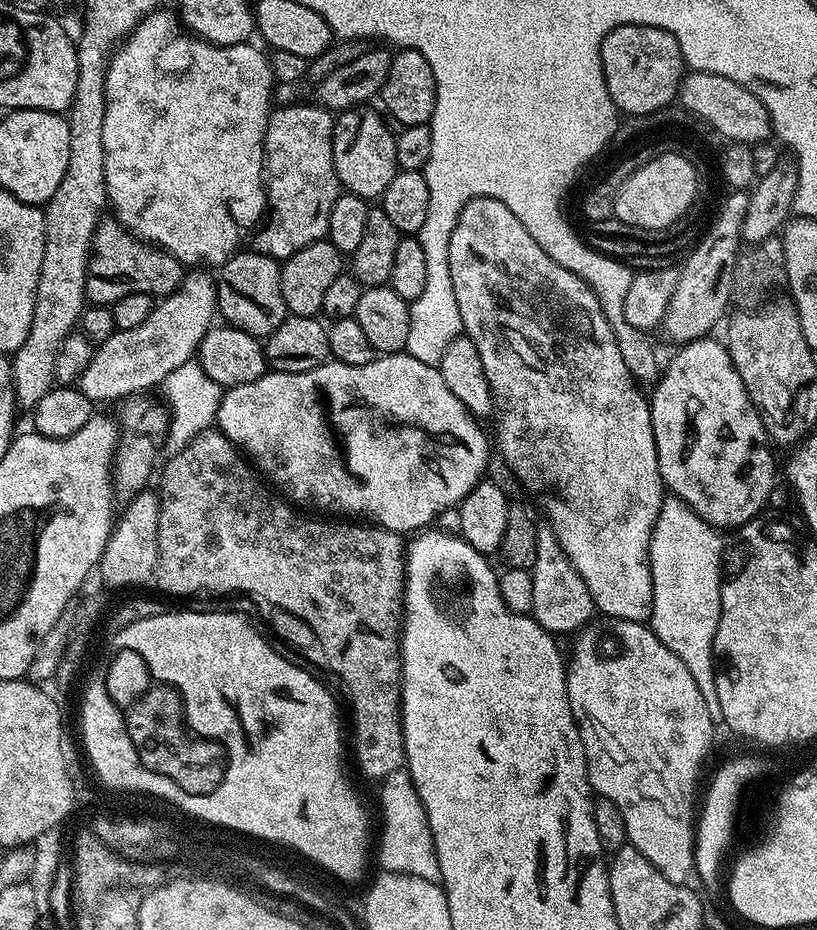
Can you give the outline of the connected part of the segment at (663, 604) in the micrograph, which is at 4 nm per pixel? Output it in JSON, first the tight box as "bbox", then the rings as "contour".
{"bbox":[648,548,723,726],"contour":[[[649,548],[648,561],[652,575],[652,614],[650,617],[652,633],[660,639],[662,646],[666,646],[666,650],[674,650],[674,654],[682,658],[686,670],[690,670],[690,674],[694,677],[698,690],[702,690],[702,698],[706,701],[710,722],[714,726],[723,725],[722,706],[718,702],[718,686],[716,685],[717,661],[712,654],[714,634],[718,630],[719,618],[716,615],[716,591],[720,589],[716,585],[716,552],[653,552]]]}

